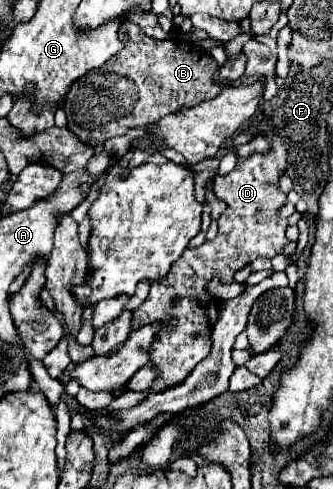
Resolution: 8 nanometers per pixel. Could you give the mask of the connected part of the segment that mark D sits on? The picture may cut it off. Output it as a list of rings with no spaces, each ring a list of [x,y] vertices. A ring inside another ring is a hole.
[[[270,118],[260,122],[258,134],[270,142],[270,150],[266,154],[252,152],[250,158],[238,158],[238,164],[232,172],[214,178],[214,194],[218,200],[226,202],[228,208],[218,218],[218,234],[214,240],[204,242],[192,252],[184,252],[182,258],[172,266],[170,278],[162,282],[154,282],[150,286],[148,298],[132,312],[132,330],[146,324],[160,324],[160,330],[148,350],[150,364],[156,366],[158,376],[154,384],[150,384],[152,392],[164,392],[176,384],[182,384],[186,376],[194,370],[198,362],[202,362],[210,354],[210,332],[220,316],[220,300],[216,300],[208,292],[208,282],[214,274],[220,274],[222,284],[234,282],[234,274],[256,260],[258,256],[274,258],[282,254],[288,244],[286,226],[288,220],[278,216],[278,210],[288,202],[286,194],[280,192],[278,180],[288,166],[288,152],[274,130]],[[178,296],[178,306],[172,308],[170,300]],[[176,318],[176,328],[170,326],[170,320]]]

